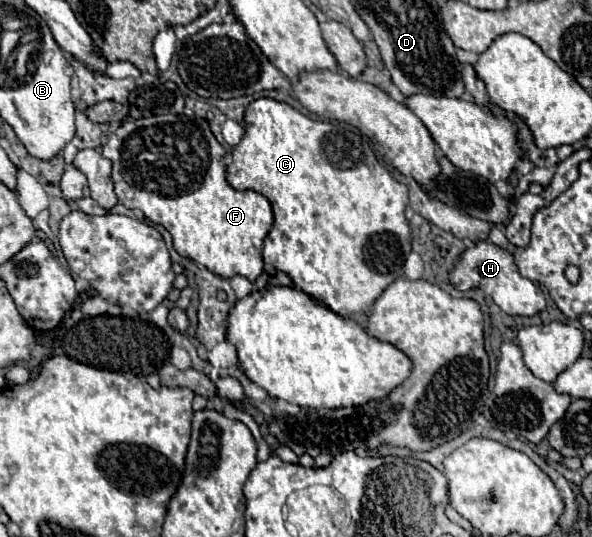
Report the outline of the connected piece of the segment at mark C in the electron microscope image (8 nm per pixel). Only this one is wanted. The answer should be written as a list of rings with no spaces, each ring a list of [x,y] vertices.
[[[272,98],[254,100],[246,108],[244,122],[246,134],[232,150],[234,162],[226,170],[226,180],[232,188],[254,190],[272,204],[274,224],[264,238],[264,262],[288,274],[296,288],[340,316],[370,312],[386,286],[404,272],[406,252],[410,252],[410,226],[404,216],[408,188],[396,182],[378,162],[368,138],[356,134],[346,124],[312,120],[290,104]]]

